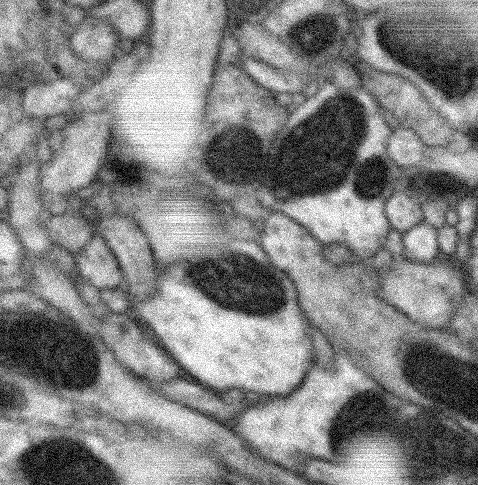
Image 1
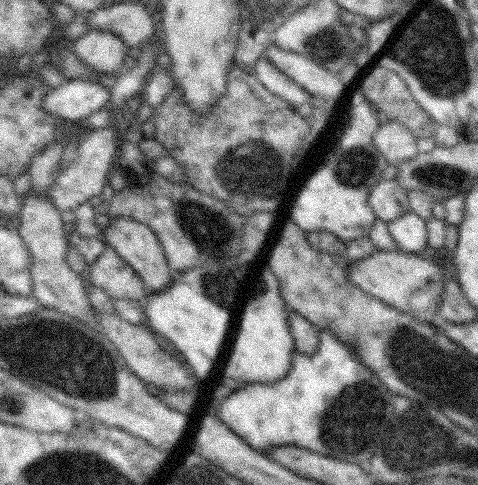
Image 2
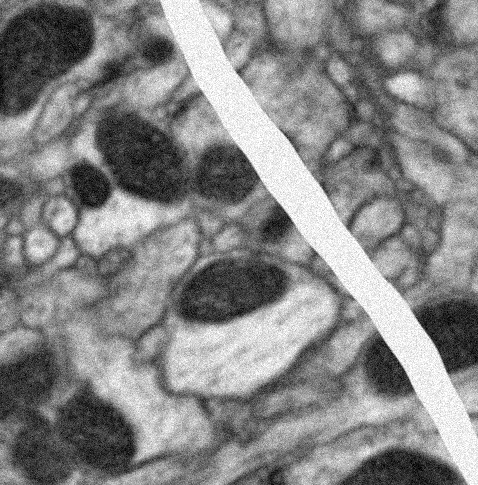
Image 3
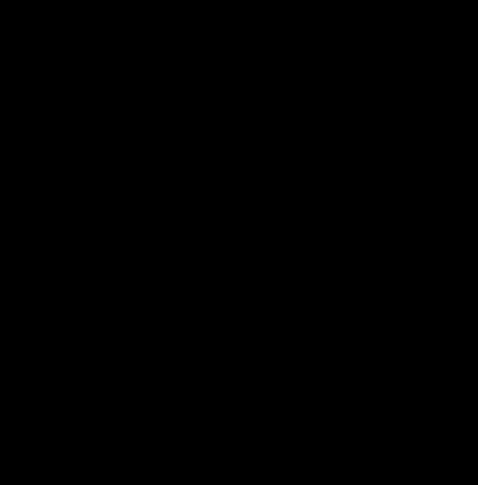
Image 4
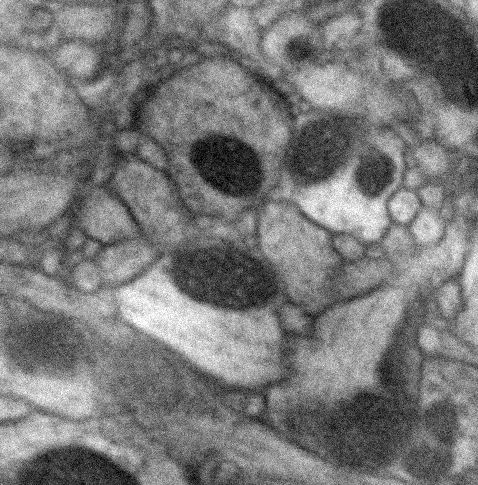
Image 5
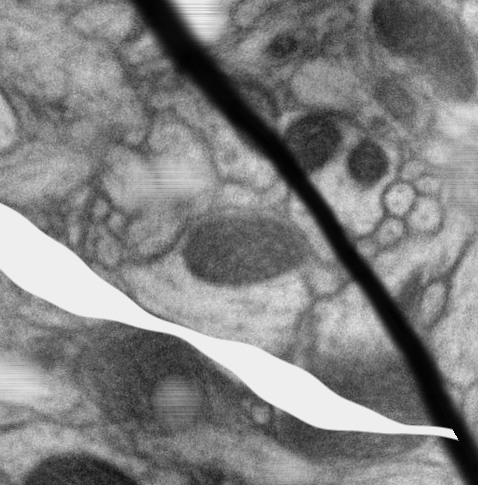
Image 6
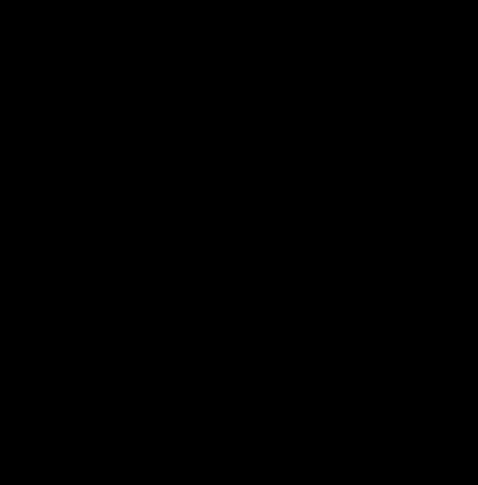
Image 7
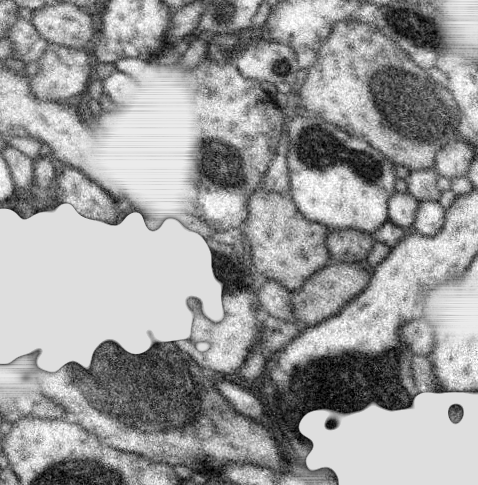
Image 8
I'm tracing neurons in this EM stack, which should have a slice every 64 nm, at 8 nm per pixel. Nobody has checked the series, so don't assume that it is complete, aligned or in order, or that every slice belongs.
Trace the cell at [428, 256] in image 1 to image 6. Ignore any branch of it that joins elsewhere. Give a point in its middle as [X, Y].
[427, 216]

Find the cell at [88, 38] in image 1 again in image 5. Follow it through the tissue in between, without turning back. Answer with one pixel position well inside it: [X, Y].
[82, 62]

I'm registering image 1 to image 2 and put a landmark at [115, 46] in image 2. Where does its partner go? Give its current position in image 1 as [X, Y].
[108, 41]

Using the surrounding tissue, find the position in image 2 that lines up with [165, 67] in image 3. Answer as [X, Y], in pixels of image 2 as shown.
[313, 68]

